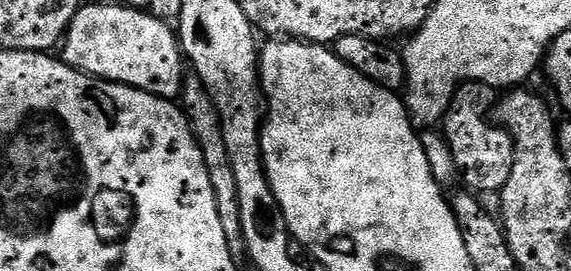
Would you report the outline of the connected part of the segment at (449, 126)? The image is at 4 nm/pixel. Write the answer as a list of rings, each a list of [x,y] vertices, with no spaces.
[[[465,83],[453,94],[449,111],[443,118],[443,136],[453,153],[459,177],[470,185],[466,185],[470,190],[478,194],[496,194],[507,183],[513,166],[513,138],[500,125],[485,118],[488,113],[490,116],[494,105],[495,93],[490,86]]]

